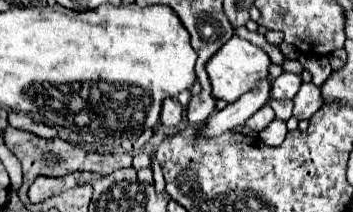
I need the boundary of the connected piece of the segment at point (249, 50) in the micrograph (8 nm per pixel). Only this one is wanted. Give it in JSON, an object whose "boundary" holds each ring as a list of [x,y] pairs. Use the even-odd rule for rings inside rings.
{"boundary":[[[234,35],[206,63],[206,73],[208,73],[210,85],[212,85],[212,97],[224,99],[226,103],[234,103],[240,95],[250,91],[260,79],[264,79],[268,75],[268,65],[270,65],[270,57],[258,45],[252,45],[250,41],[244,41]]]}

